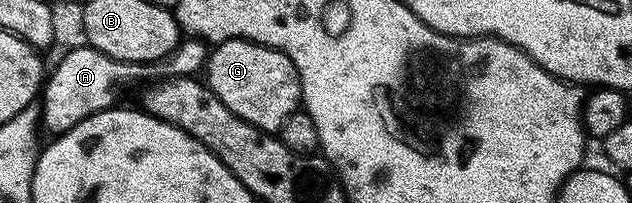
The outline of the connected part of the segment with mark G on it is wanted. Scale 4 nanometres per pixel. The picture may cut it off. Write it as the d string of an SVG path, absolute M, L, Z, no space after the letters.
M230 39L227 43L217 44L208 55L208 86L210 90L244 121L256 129L267 133L281 132L283 125L303 106L302 79L298 76L296 65L287 55L271 47L262 47L259 43L250 43L247 39Z

